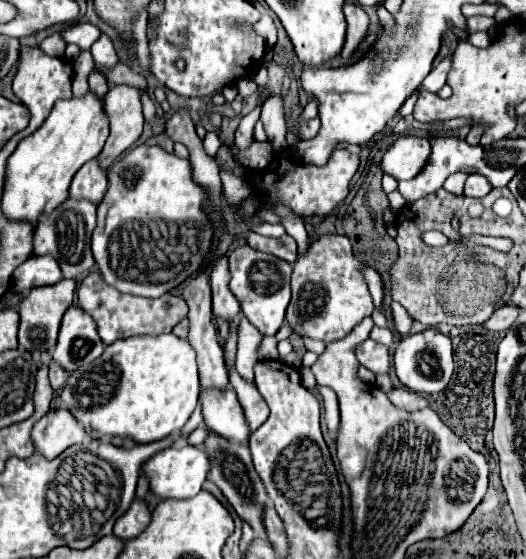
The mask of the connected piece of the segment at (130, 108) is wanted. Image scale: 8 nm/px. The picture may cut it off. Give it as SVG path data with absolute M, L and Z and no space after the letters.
M111 86L105 94L105 110L109 112L111 134L99 154L101 168L109 168L125 150L129 150L143 132L143 88Z

